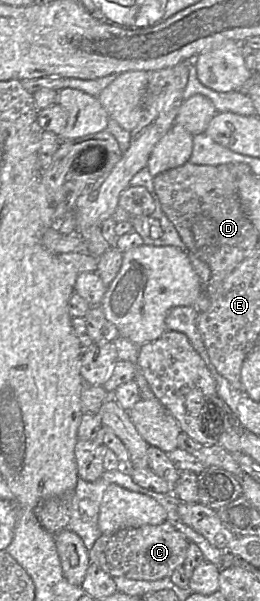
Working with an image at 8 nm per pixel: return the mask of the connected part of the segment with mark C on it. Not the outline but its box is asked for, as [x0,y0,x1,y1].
[89,521,189,581]

